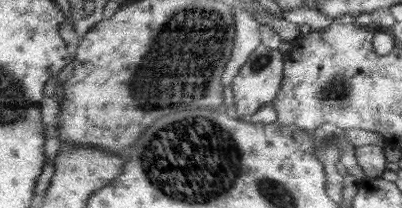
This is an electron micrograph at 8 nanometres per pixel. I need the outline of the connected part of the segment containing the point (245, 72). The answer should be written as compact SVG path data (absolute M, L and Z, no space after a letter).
M261 43L231 81L233 108L239 117L271 103L281 86L283 54Z

